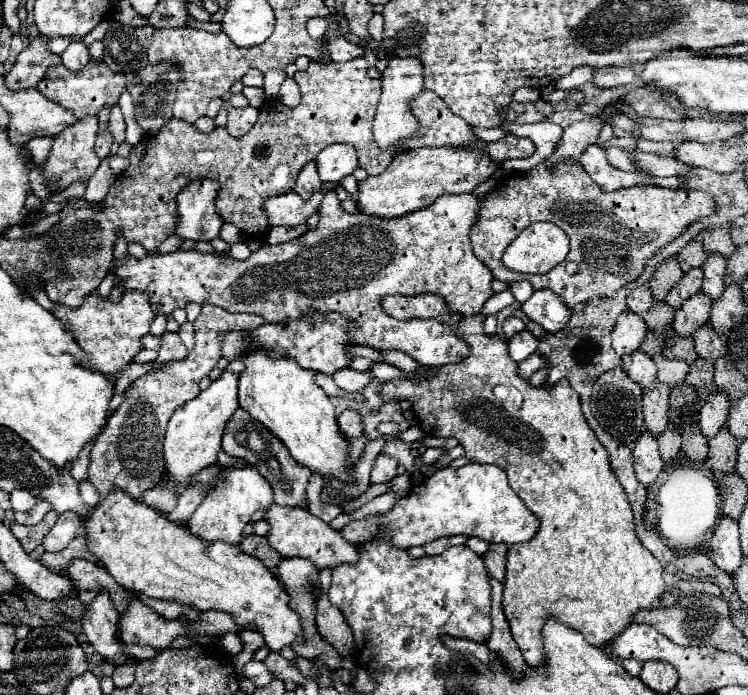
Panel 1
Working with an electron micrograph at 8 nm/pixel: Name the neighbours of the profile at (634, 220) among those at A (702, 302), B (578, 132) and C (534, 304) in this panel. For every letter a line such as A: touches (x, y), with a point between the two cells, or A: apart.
A: apart
B: touches (559, 162)
C: touches (557, 295)

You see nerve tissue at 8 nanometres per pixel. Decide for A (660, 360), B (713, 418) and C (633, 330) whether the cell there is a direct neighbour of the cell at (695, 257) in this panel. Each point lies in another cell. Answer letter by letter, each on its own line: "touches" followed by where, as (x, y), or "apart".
A: apart
B: apart
C: apart

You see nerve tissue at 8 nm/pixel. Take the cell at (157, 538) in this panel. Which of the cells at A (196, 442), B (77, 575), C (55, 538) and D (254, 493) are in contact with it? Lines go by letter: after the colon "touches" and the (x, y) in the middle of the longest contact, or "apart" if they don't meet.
A: touches (149, 506)
B: touches (114, 578)
C: touches (81, 524)
D: touches (211, 542)

